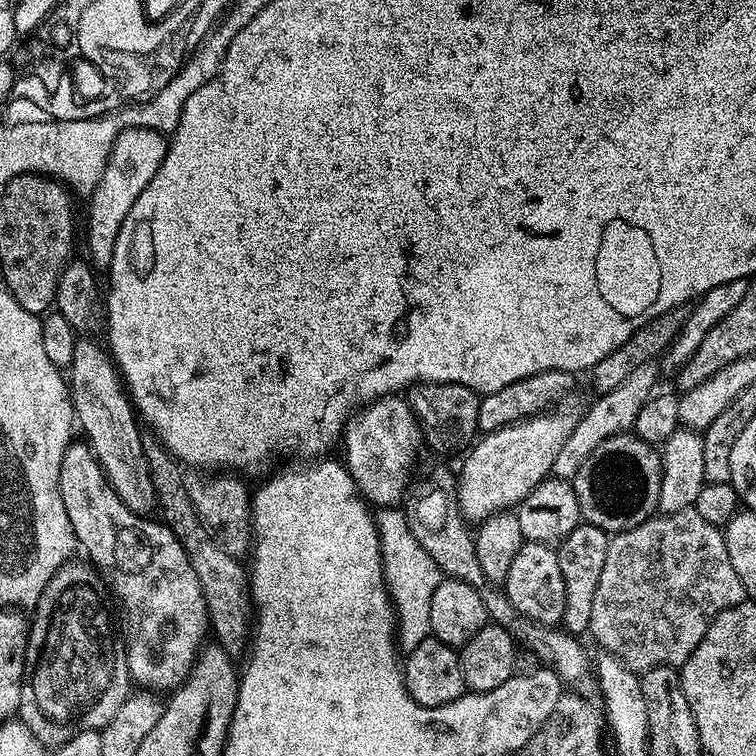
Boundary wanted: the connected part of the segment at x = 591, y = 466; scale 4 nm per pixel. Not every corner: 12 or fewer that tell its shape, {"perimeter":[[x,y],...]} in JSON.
{"perimeter":[[606,438],[570,481],[583,523],[625,532],[657,515],[661,453]]}

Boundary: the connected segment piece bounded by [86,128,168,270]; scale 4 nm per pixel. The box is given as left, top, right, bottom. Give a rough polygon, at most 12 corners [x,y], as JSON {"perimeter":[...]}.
{"perimeter":[[165,133],[118,134],[88,204],[88,255],[111,269],[118,230],[167,153]]}

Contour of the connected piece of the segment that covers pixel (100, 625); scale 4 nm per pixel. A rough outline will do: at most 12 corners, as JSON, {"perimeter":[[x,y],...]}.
{"perimeter":[[63,564],[30,620],[18,718],[49,750],[130,695],[110,593]]}

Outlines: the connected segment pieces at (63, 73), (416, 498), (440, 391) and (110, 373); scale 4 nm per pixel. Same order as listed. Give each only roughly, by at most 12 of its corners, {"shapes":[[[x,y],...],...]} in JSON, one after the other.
{"shapes":[[[42,15],[14,70],[42,76],[56,118],[86,116],[104,95],[88,85],[78,29]],[[455,473],[411,485],[404,513],[445,577],[480,589],[493,624],[576,684],[590,656],[563,627],[514,610],[478,566]],[[458,382],[407,389],[420,434],[457,457],[480,432],[481,397]],[[72,348],[75,423],[132,512],[157,503],[109,349]]]}

